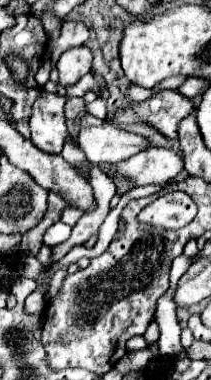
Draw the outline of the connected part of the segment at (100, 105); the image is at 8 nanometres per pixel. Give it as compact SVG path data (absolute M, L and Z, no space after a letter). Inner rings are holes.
M99 96L94 101L87 104L87 111L95 117L105 120L108 113L107 101Z

